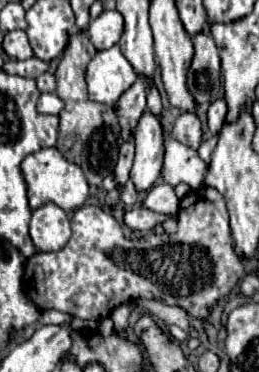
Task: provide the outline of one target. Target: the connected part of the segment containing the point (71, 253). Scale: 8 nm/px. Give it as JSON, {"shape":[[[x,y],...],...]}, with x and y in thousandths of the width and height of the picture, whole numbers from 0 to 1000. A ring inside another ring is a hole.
{"shape":[[[776,503],[714,524],[691,551],[683,605],[691,621],[676,632],[583,626],[552,642],[483,642],[467,605],[444,594],[444,583],[398,573],[382,556],[305,556],[274,583],[282,632],[266,653],[228,675],[135,680],[104,696],[89,777],[104,777],[112,793],[135,788],[135,798],[112,804],[158,836],[212,831],[328,863],[398,863],[429,847],[436,825],[544,798],[622,804],[645,820],[691,820],[745,852],[784,858],[807,847],[807,825],[853,798],[869,798],[938,745],[938,712],[900,664],[884,578],[853,519],[838,519],[822,503]]]}

